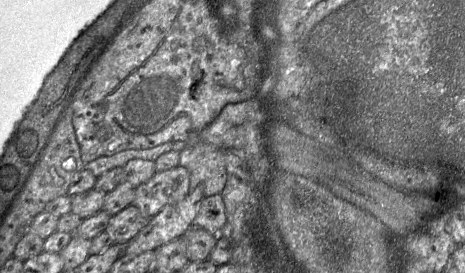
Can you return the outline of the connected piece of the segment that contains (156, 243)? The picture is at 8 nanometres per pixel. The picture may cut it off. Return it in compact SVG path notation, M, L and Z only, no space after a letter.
M201 186L194 188L180 201L166 205L124 244L122 256L155 251L182 237L192 226L204 195Z

